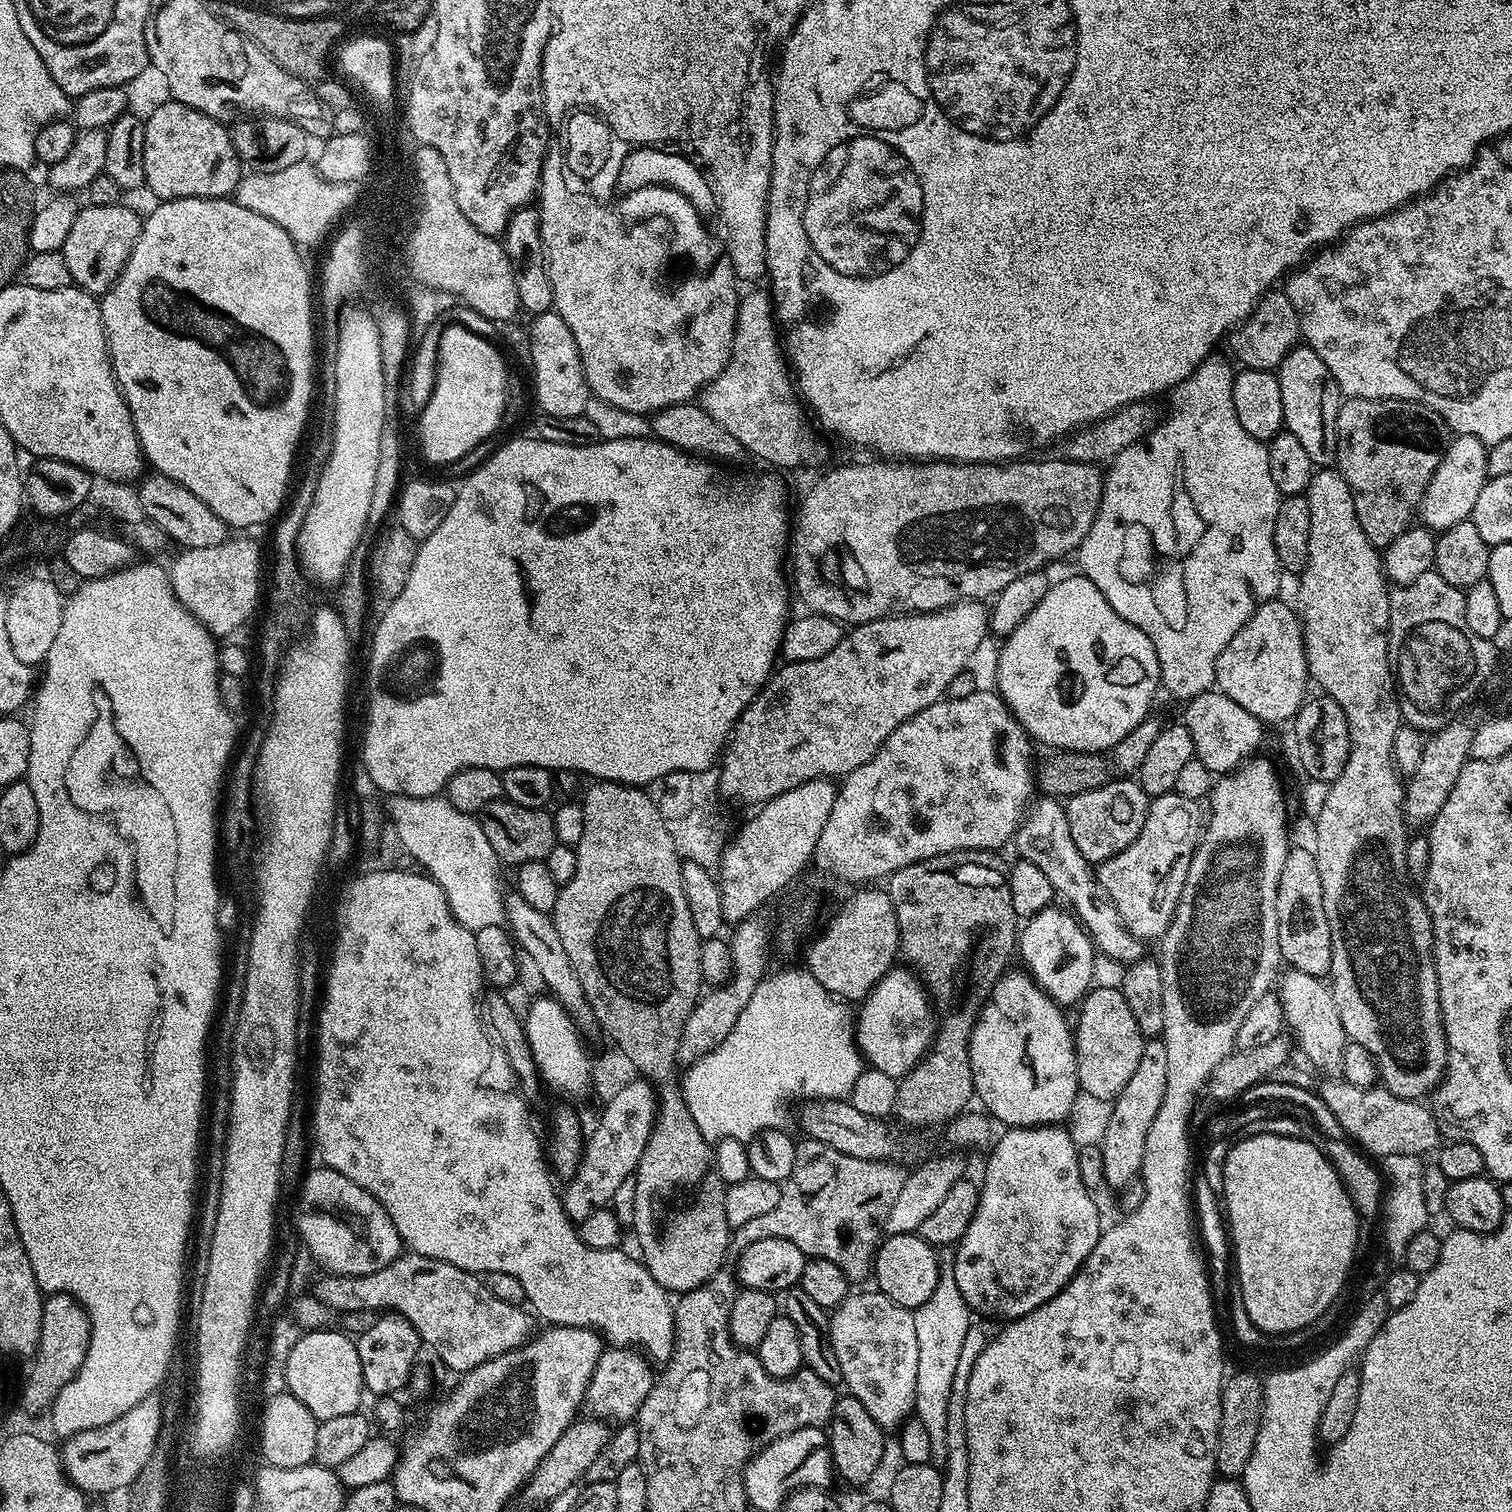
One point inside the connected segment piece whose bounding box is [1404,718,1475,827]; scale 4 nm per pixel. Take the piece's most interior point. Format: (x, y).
(1447, 749)

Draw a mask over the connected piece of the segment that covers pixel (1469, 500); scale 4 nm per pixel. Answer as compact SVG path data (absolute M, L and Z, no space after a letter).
M1456 436L1444 449L1444 457L1440 460L1438 470L1430 478L1424 499L1420 501L1418 516L1429 529L1443 530L1458 522L1469 519L1474 510L1474 502L1478 502L1478 494L1482 494L1482 486L1488 483L1488 448L1476 436Z

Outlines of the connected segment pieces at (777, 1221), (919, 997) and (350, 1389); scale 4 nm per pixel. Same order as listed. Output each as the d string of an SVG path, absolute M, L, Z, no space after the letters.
M801 1139L794 1154L794 1170L790 1178L784 1181L774 1210L735 1229L730 1236L731 1243L742 1249L762 1238L786 1238L794 1241L804 1251L805 1257L834 1262L834 1266L838 1266L850 1282L864 1280L867 1276L869 1279L874 1272L876 1250L880 1247L884 1223L902 1190L902 1182L906 1182L908 1177L908 1172L900 1166L886 1160L850 1158L850 1154L842 1154L842 1150L834 1150L828 1144Z
M894 966L872 987L869 996L865 996L859 1005L860 1013L854 1016L854 1031L856 1033L856 1047L861 1057L871 1067L882 1070L882 1074L890 1074L897 1078L908 1075L914 1065L924 1056L932 1046L932 1037L936 1034L937 1017L934 1015L934 1005L929 997L928 989L923 980L916 975L911 967Z
M308 1330L301 1335L300 1340L295 1343L285 1364L285 1382L287 1391L291 1392L310 1414L314 1414L317 1421L339 1418L342 1414L350 1414L361 1407L360 1399L366 1396L364 1379L362 1378L362 1362L358 1358L356 1341L351 1335L337 1330Z

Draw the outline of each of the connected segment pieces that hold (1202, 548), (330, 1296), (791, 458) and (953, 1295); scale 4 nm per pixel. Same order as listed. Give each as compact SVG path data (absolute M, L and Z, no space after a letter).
M1209 358L1203 360L1190 374L1170 393L1172 399L1172 413L1168 421L1157 423L1156 427L1134 446L1126 446L1107 465L1104 472L1104 489L1102 490L1102 502L1098 506L1098 514L1094 518L1094 526L1090 526L1090 534L1078 549L1080 556L1079 571L1098 590L1102 590L1102 598L1114 606L1116 613L1130 626L1138 626L1150 642L1154 642L1154 654L1158 654L1158 666L1160 667L1160 683L1163 691L1170 695L1177 696L1180 702L1187 702L1193 696L1200 695L1211 689L1216 682L1216 663L1218 654L1226 650L1230 638L1246 626L1246 622L1258 610L1260 604L1267 600L1277 599L1280 588L1280 576L1282 569L1278 562L1278 554L1274 550L1274 518L1278 518L1278 506L1282 499L1278 486L1274 486L1274 478L1270 478L1270 458L1268 457L1267 443L1258 438L1250 438L1238 422L1238 414L1234 411L1232 401L1232 377L1234 368L1231 368L1224 360Z
M411 1250L405 1251L390 1266L382 1266L382 1270L374 1270L374 1274L361 1276L338 1276L326 1274L316 1284L314 1295L336 1314L347 1314L356 1310L372 1310L383 1313L385 1310L399 1312L405 1316L418 1330L421 1341L436 1351L436 1356L455 1374L463 1374L474 1370L474 1366L482 1366L490 1358L498 1358L515 1348L521 1348L533 1335L533 1317L523 1311L521 1305L502 1302L502 1298L494 1298L485 1286L483 1279L475 1272L467 1272L458 1266L450 1266L450 1262L442 1262L434 1258L426 1258Z
M767 291L752 292L739 301L736 309L736 333L732 343L732 353L728 365L709 384L698 393L700 407L722 426L734 438L738 438L741 449L776 468L796 468L799 464L808 464L823 454L824 448L808 433L804 425L802 401L794 387L789 365L782 355L782 340L778 335L778 321L774 315L772 298Z
M951 1251L939 1253L940 1277L938 1286L934 1286L934 1294L922 1302L912 1312L914 1331L918 1337L918 1386L916 1387L915 1419L926 1426L930 1437L932 1460L944 1462L946 1452L946 1414L950 1399L950 1388L953 1385L954 1370L957 1369L958 1356L966 1332L974 1324L974 1316L970 1311L966 1298L962 1298L962 1290L958 1290L958 1281L954 1278L954 1256Z

